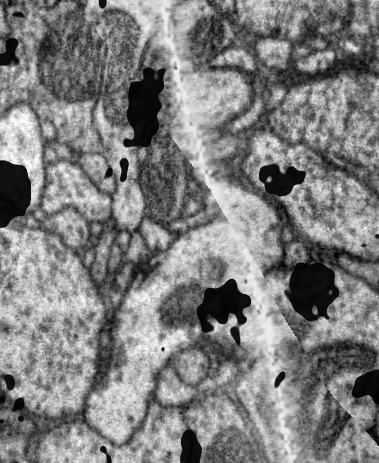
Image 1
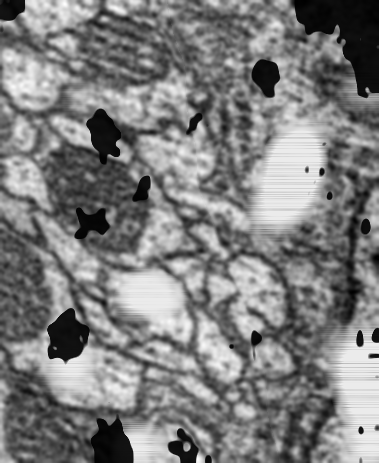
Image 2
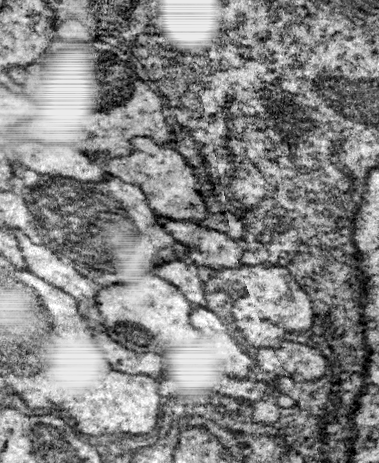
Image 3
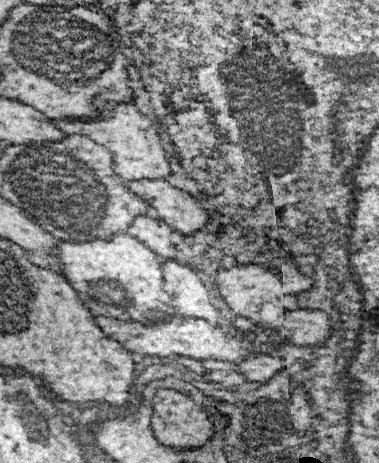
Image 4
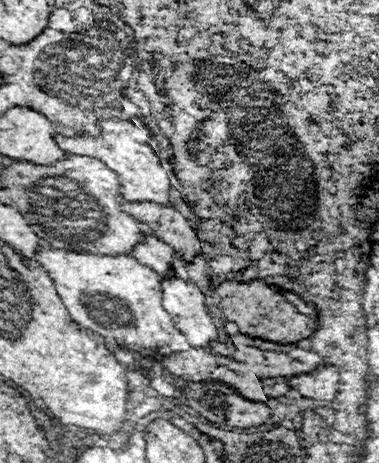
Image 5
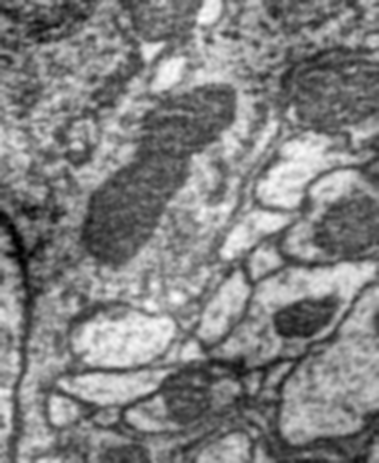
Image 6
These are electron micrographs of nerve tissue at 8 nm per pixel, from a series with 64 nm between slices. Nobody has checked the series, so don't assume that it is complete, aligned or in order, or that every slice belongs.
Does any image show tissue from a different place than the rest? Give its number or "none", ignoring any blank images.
1

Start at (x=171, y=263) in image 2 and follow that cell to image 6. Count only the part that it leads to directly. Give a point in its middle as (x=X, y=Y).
(x=265, y=258)

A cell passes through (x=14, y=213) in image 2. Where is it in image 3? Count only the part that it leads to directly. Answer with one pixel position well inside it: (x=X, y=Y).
(x=4, y=244)

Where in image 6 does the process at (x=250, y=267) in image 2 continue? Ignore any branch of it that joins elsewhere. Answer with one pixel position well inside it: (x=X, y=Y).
(x=123, y=339)

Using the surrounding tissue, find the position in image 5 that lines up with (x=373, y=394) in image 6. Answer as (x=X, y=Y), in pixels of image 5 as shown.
(x=28, y=375)

